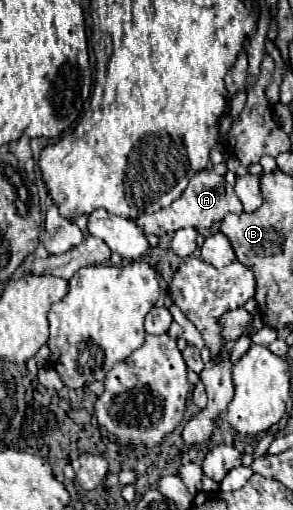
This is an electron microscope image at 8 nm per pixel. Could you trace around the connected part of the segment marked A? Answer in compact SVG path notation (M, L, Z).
M199 171L197 175L193 175L193 179L189 181L187 189L183 191L183 195L173 201L167 209L161 209L157 213L151 215L141 215L137 219L137 225L143 227L145 225L145 233L147 235L159 235L163 237L165 233L173 233L177 229L183 227L195 227L195 229L209 229L213 227L213 223L219 223L227 213L243 213L243 205L237 199L233 187L229 183L225 183L225 179L213 171Z

